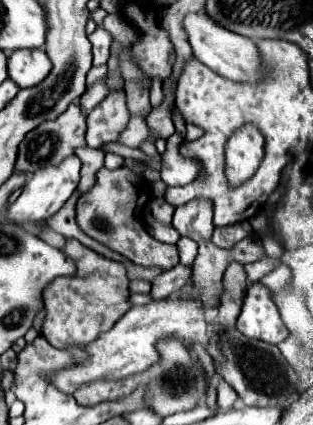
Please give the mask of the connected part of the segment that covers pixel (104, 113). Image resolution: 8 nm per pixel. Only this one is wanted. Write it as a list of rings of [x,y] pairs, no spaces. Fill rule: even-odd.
[[[115,89],[87,115],[87,147],[99,149],[119,137],[129,121],[127,95],[123,89]]]

